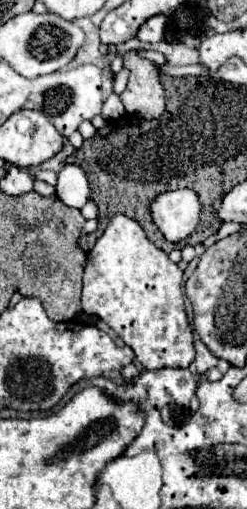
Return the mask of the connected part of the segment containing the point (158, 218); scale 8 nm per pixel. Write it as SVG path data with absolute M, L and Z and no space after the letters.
M191 189L167 191L151 203L153 221L171 243L179 243L189 237L191 231L195 231L199 223L199 213L201 205L195 191Z

